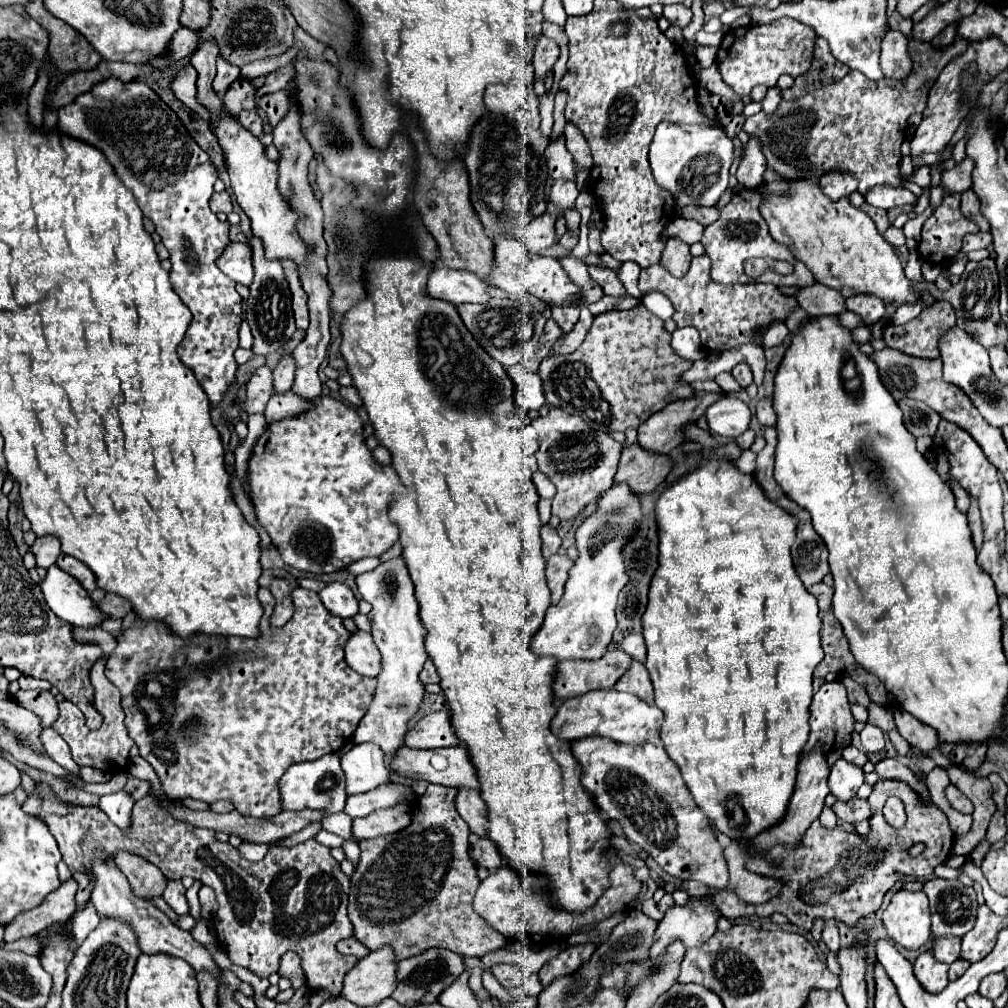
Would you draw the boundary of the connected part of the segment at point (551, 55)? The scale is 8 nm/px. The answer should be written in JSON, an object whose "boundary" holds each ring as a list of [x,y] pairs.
{"boundary":[[[541,37],[535,47],[535,73],[545,77],[559,59],[559,45],[547,37]]]}

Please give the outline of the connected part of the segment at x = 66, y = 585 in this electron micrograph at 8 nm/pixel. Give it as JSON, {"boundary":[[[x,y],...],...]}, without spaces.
{"boundary":[[[57,565],[47,569],[41,589],[51,611],[73,627],[93,629],[101,627],[109,619],[101,609],[97,609],[97,603],[87,597],[87,591],[79,585],[79,581],[61,571]]]}

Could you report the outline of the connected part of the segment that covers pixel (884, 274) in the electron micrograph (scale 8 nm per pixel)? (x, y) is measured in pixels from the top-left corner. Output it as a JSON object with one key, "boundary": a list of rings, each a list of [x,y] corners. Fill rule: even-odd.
{"boundary":[[[799,179],[799,181],[787,181],[787,183],[789,183],[789,191],[781,193],[781,195],[767,191],[765,183],[757,185],[757,191],[763,197],[759,211],[761,211],[761,217],[767,221],[771,237],[777,243],[789,247],[791,253],[795,255],[795,259],[799,259],[807,265],[807,269],[813,273],[817,283],[827,285],[831,289],[837,289],[843,297],[849,297],[855,293],[873,293],[873,295],[881,297],[885,303],[893,301],[893,303],[901,305],[901,303],[917,301],[917,295],[911,291],[911,281],[905,277],[903,265],[901,265],[897,253],[877,233],[877,227],[867,213],[853,207],[847,197],[843,197],[839,201],[831,201],[831,199],[823,197],[817,181]]]}

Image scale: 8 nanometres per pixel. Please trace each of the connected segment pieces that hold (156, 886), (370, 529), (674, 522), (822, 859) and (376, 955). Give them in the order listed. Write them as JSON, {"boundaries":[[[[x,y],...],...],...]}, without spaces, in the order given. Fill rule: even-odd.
{"boundaries":[[[[119,849],[119,853],[115,853],[115,865],[129,879],[131,889],[137,897],[151,899],[163,893],[167,879],[159,869],[155,869],[155,865],[151,865],[143,857]]],[[[321,395],[321,397],[313,399],[313,409],[311,411],[307,411],[307,413],[295,417],[295,419],[283,419],[283,421],[271,423],[267,427],[267,431],[259,437],[257,445],[253,447],[253,455],[249,459],[249,483],[251,483],[251,493],[253,493],[253,505],[257,509],[259,523],[267,529],[267,533],[271,537],[271,543],[279,549],[279,553],[281,553],[281,557],[287,565],[291,565],[295,569],[301,569],[301,571],[315,573],[315,575],[333,573],[333,571],[345,569],[353,561],[359,561],[359,559],[365,559],[365,557],[379,557],[381,553],[385,553],[399,539],[397,525],[393,525],[387,517],[389,501],[391,501],[393,493],[397,493],[401,489],[399,477],[393,471],[393,467],[385,467],[385,465],[375,463],[371,451],[365,445],[365,439],[363,439],[361,431],[363,431],[363,423],[361,423],[361,419],[357,417],[357,413],[353,409],[349,409],[341,401],[335,401],[331,397]]],[[[707,459],[691,473],[683,475],[679,481],[667,485],[655,503],[655,521],[659,533],[659,569],[651,579],[649,603],[643,613],[643,637],[647,643],[647,671],[655,687],[655,705],[665,713],[665,723],[661,725],[661,739],[667,755],[681,769],[683,779],[695,799],[695,803],[705,811],[709,819],[715,821],[717,831],[731,839],[751,839],[759,831],[775,825],[787,809],[789,797],[793,793],[799,749],[809,737],[809,705],[813,699],[811,675],[817,663],[823,659],[819,629],[821,619],[817,617],[817,599],[801,585],[791,561],[791,543],[795,541],[797,521],[785,509],[779,509],[773,501],[767,501],[763,489],[751,473],[741,473],[737,465],[729,459]]],[[[879,779],[877,785],[873,787],[873,793],[869,795],[869,803],[871,803],[871,835],[862,837],[859,834],[851,834],[841,826],[837,826],[834,830],[823,829],[819,825],[819,821],[813,821],[811,827],[807,829],[807,833],[803,835],[803,841],[799,847],[789,849],[789,847],[775,847],[773,855],[775,863],[773,867],[765,861],[765,859],[757,859],[757,867],[751,867],[753,861],[749,861],[749,869],[753,869],[759,875],[767,875],[767,877],[779,877],[785,879],[785,887],[783,891],[773,897],[771,901],[763,903],[763,905],[745,905],[743,901],[739,901],[734,893],[724,891],[713,896],[713,901],[722,915],[728,919],[735,919],[739,915],[757,915],[757,917],[769,917],[771,913],[783,913],[791,923],[803,927],[803,929],[811,929],[811,921],[815,917],[823,917],[823,919],[839,919],[843,923],[847,923],[849,927],[853,927],[863,915],[875,913],[881,907],[883,895],[897,883],[899,875],[915,875],[915,877],[925,877],[931,875],[933,869],[939,863],[945,863],[947,857],[951,855],[953,849],[953,833],[949,829],[949,821],[943,813],[935,813],[935,805],[923,805],[923,801],[919,801],[919,795],[903,781],[891,781],[891,779]],[[897,795],[903,803],[905,803],[905,811],[907,811],[907,825],[901,829],[893,829],[885,817],[881,815],[881,807],[885,803],[887,797]],[[913,843],[925,843],[927,849],[919,855],[919,857],[909,857],[905,851],[913,845]]],[[[383,945],[363,957],[345,975],[341,997],[361,1007],[379,1005],[383,999],[391,997],[391,991],[395,991],[395,973],[395,951],[389,945]]]]}

